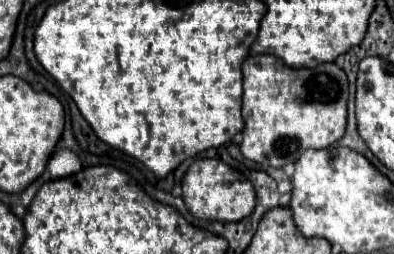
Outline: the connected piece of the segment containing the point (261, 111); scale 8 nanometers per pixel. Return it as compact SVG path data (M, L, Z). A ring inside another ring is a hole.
M250 55L242 63L242 143L240 153L264 167L284 167L294 163L306 149L332 147L346 129L346 103L348 103L348 79L336 63L322 63L312 69L290 69L272 55Z

